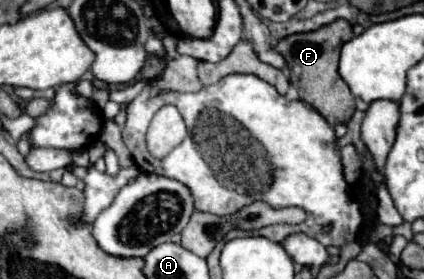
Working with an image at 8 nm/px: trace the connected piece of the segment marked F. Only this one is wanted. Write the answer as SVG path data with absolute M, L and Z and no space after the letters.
M337 19L329 25L323 25L317 31L289 35L281 39L275 47L287 59L291 83L299 89L301 99L311 103L311 107L315 107L331 125L349 121L355 111L355 97L351 95L347 83L337 73L341 43L349 41L351 37L353 37L351 23L347 23L345 19Z

